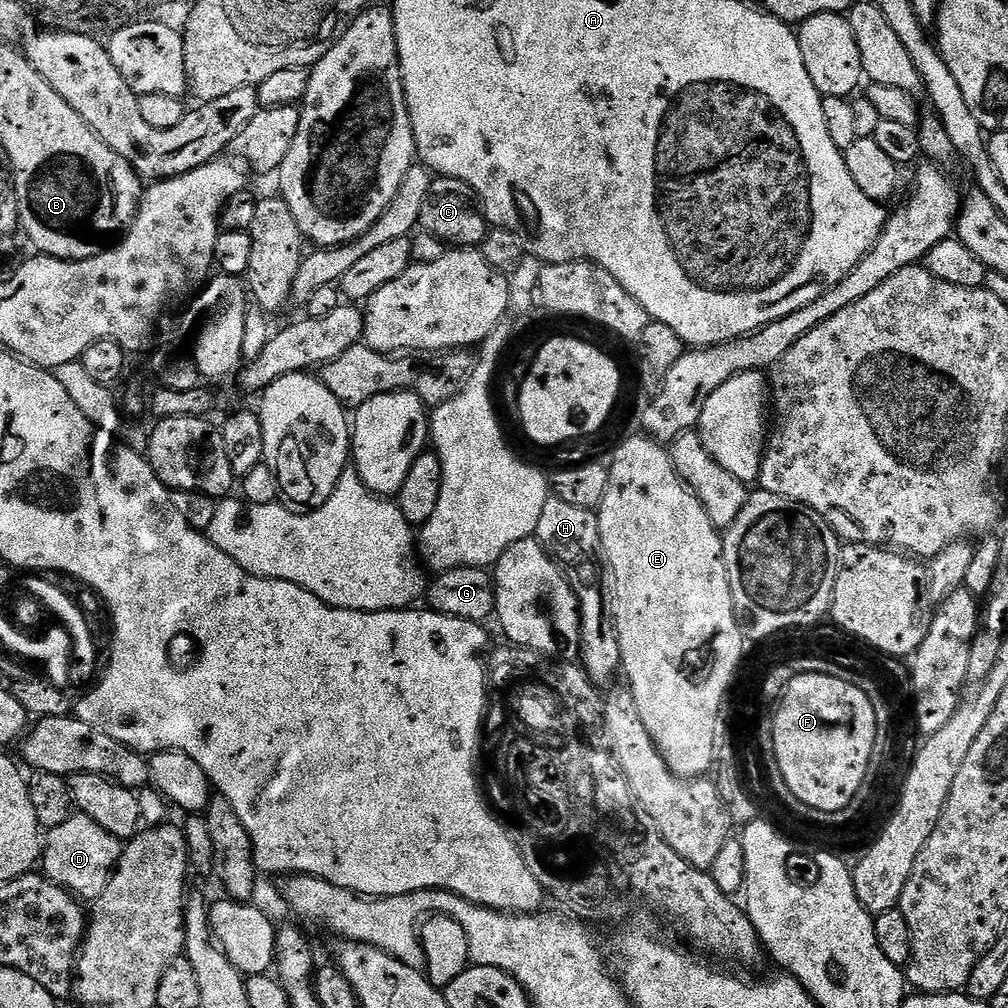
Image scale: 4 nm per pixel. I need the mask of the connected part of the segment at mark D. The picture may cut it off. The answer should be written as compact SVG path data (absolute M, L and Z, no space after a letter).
M74 814L62 826L47 829L42 840L42 872L48 879L84 902L96 900L106 890L120 860L122 841L94 822L94 818Z

